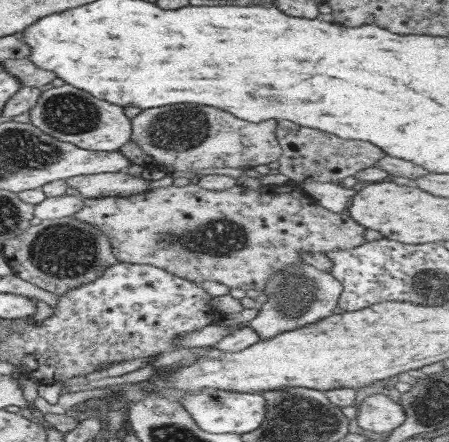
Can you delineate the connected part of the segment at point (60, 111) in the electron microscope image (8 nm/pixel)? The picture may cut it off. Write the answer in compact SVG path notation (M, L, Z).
M61 85L52 87L41 92L34 106L28 110L29 124L38 128L43 134L48 137L55 138L60 142L69 143L77 148L88 151L113 152L118 151L123 145L126 145L131 140L131 120L126 118L122 112L122 107L102 102L98 98L90 98L90 93L74 88L70 85Z

